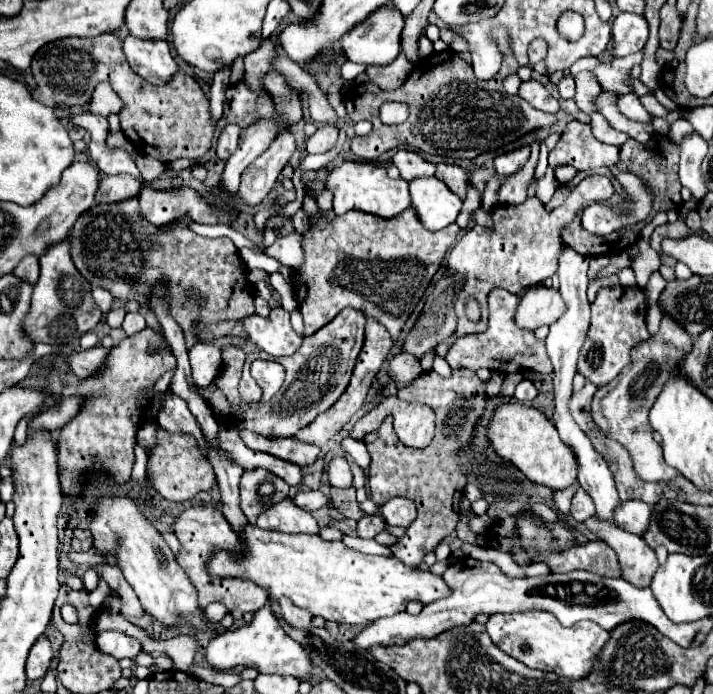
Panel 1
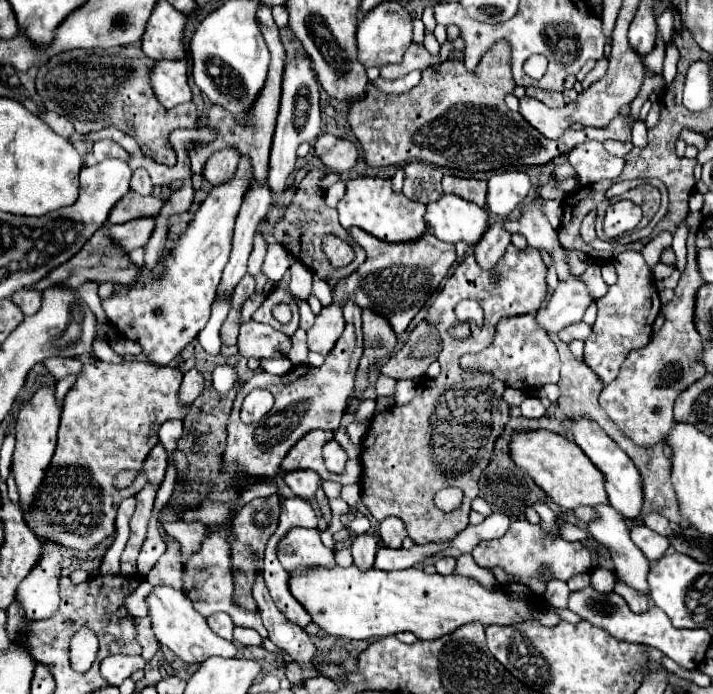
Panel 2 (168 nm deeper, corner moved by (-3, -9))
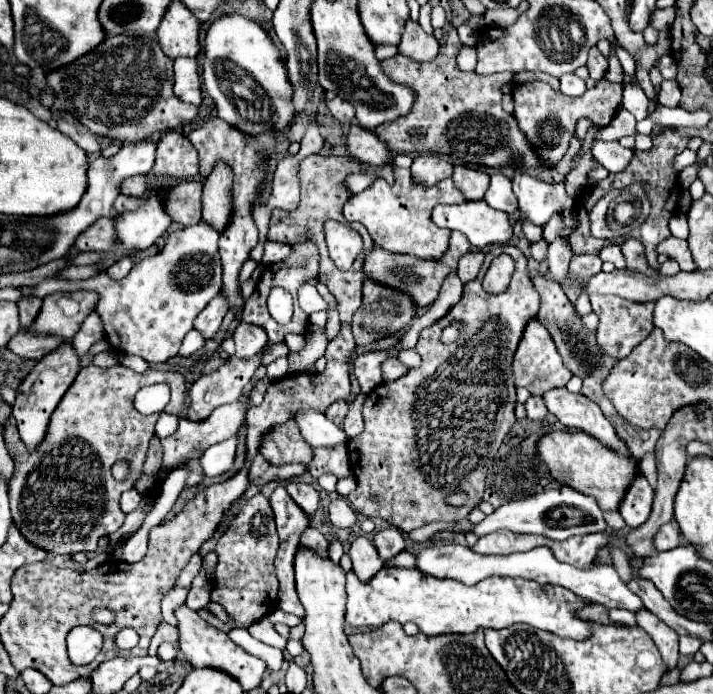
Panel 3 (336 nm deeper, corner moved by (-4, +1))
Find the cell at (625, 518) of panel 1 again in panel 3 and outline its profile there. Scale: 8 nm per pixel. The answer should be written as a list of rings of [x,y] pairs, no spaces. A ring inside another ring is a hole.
[[[672,523],[662,525],[662,527],[660,527],[660,533],[656,533],[656,541],[654,541],[656,549],[658,549],[658,551],[670,551],[670,549],[678,547],[678,545],[680,545],[678,535],[680,535],[680,531],[678,531],[678,527],[674,527]]]

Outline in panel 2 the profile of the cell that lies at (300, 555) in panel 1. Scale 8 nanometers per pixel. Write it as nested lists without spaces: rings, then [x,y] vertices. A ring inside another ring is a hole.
[[[299,567],[289,573],[291,595],[303,603],[313,623],[317,623],[327,635],[347,637],[347,639],[369,639],[369,637],[387,637],[399,631],[413,631],[419,639],[439,639],[457,627],[479,621],[481,625],[515,625],[521,621],[533,619],[533,613],[527,603],[511,599],[503,591],[487,591],[475,579],[459,575],[427,575],[421,569],[409,567],[401,571],[381,571],[381,569],[359,569],[351,567]]]

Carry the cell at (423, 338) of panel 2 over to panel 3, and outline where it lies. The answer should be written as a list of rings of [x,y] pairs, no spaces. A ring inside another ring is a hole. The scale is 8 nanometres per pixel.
[[[394,347],[392,351],[370,351],[354,359],[352,369],[356,373],[356,379],[360,381],[362,393],[370,393],[380,383],[380,363],[388,357],[396,357],[400,347]]]

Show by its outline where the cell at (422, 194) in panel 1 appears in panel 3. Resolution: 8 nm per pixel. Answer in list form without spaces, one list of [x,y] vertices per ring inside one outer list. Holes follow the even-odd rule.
[[[464,201],[460,205],[438,205],[432,211],[438,227],[460,231],[468,241],[484,249],[488,245],[504,245],[512,237],[508,215],[492,209],[486,201]]]

